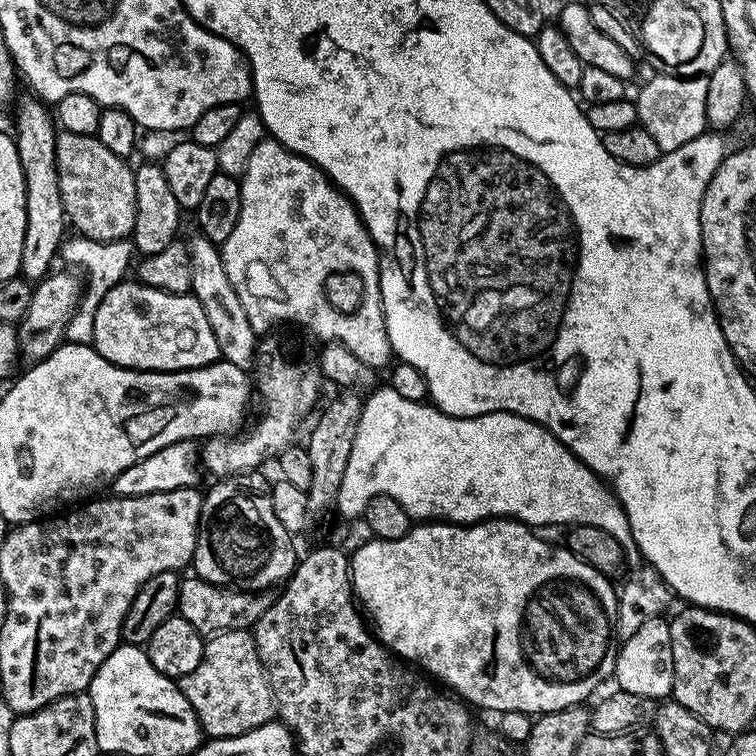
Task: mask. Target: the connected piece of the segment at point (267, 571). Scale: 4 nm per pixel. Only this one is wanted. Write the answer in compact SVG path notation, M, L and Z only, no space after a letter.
M253 470L238 476L225 476L217 479L208 493L203 493L196 549L191 562L195 575L201 580L263 593L272 590L268 588L283 585L296 569L298 551L292 545L293 533L278 522L278 514L274 514L272 484L262 473Z

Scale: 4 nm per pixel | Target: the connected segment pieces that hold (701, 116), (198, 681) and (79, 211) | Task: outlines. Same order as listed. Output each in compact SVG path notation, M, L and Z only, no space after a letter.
M656 74L653 80L648 80L641 86L640 93L635 93L636 119L639 127L645 128L654 138L654 142L658 142L661 153L678 150L678 146L686 146L686 142L705 135L706 129L709 127L709 122L706 118L707 89L707 76L690 76L685 78L683 76Z
M248 630L207 637L202 662L190 674L179 677L178 683L198 718L203 735L208 738L246 734L269 723L277 711L268 674L256 649L255 635Z
M61 131L56 138L56 165L58 166L58 186L62 190L62 206L64 214L69 225L76 227L75 231L81 236L85 236L87 240L97 240L98 242L114 242L115 240L127 240L134 230L134 214L136 213L136 194L134 184L136 182L136 174L133 165L125 159L125 157L114 154L114 150L106 150L106 146L102 146L102 142L95 136L83 136L82 134L70 134Z

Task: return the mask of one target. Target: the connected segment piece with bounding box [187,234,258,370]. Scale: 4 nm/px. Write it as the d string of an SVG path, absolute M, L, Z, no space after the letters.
M193 236L193 240L187 241L192 279L191 295L195 296L202 310L206 310L206 319L210 321L210 330L214 330L214 339L218 342L221 357L234 366L245 370L251 369L258 351L258 329L250 322L246 306L242 306L234 286L230 286L221 249L205 236Z

